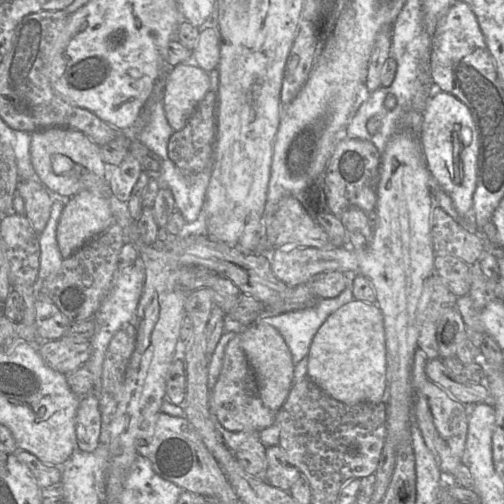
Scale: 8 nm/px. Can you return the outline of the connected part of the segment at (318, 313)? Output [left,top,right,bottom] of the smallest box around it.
[259,284,352,364]

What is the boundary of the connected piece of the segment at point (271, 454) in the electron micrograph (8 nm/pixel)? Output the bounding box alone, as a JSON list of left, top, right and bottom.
[265,445,301,492]

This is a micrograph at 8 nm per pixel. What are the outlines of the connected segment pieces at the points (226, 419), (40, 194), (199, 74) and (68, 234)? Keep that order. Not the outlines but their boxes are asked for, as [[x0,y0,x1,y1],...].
[[209,333,277,432],[16,179,53,235],[163,62,209,131],[57,191,114,258]]

